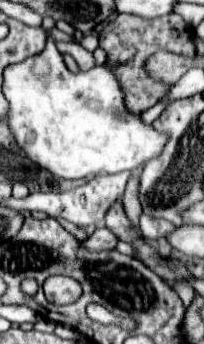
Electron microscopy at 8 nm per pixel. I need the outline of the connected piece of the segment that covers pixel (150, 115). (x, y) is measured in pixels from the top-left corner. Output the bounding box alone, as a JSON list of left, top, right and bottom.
[141,102,169,124]

